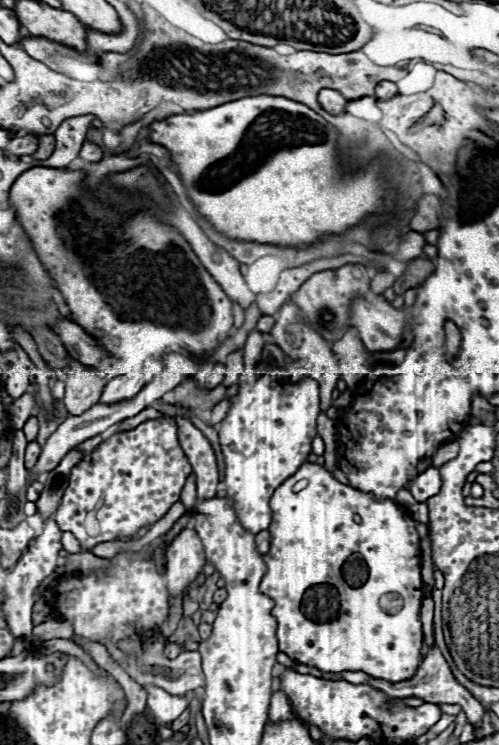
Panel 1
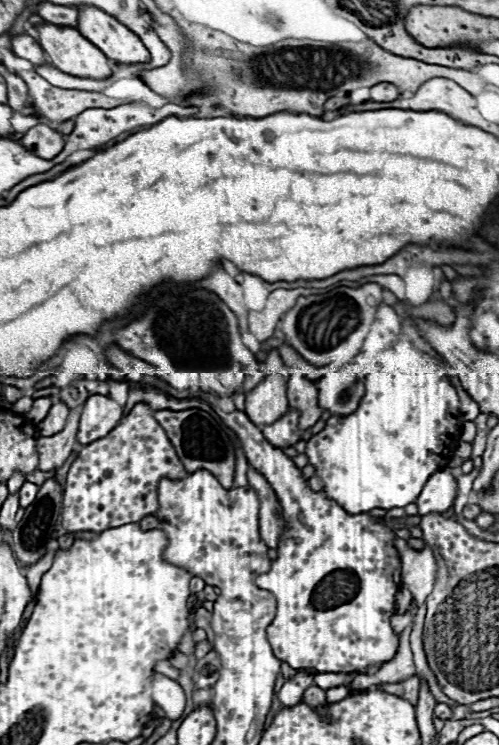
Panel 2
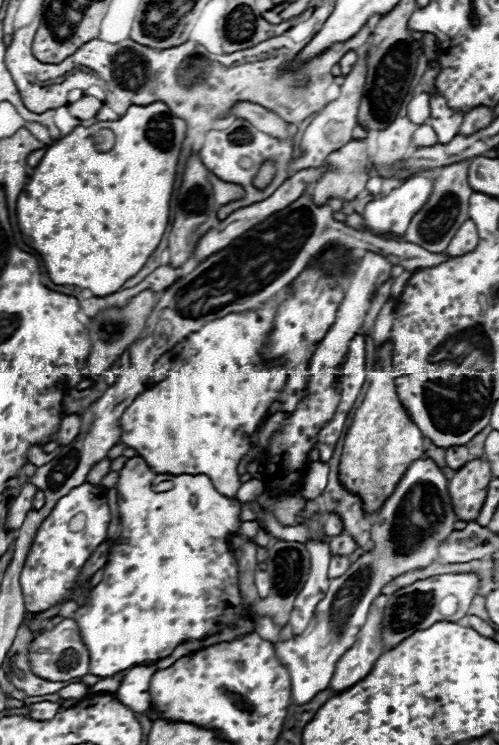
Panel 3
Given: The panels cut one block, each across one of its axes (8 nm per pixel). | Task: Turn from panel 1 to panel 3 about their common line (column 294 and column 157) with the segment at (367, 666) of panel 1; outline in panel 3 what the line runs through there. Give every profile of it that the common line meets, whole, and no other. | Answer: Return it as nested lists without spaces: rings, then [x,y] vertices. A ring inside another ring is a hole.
[[[136,456],[136,458],[130,458],[126,462],[126,466],[120,470],[120,480],[116,484],[116,490],[118,490],[118,510],[120,510],[120,520],[122,520],[122,532],[120,532],[120,538],[114,542],[112,550],[110,550],[110,556],[108,556],[108,562],[104,566],[104,576],[100,580],[98,586],[94,586],[94,590],[90,592],[88,596],[88,602],[84,606],[80,606],[76,612],[74,612],[74,620],[78,624],[78,630],[80,630],[80,636],[82,636],[82,642],[84,646],[88,648],[88,654],[90,654],[90,674],[94,676],[100,676],[100,678],[106,678],[106,676],[114,676],[118,674],[120,670],[126,670],[126,668],[132,668],[132,666],[140,666],[140,664],[146,664],[146,662],[156,662],[156,660],[162,660],[166,656],[170,656],[174,652],[176,646],[188,642],[188,640],[202,640],[206,636],[214,636],[214,634],[220,634],[224,628],[228,626],[234,626],[238,618],[250,614],[250,610],[242,604],[242,596],[240,596],[240,590],[238,590],[238,564],[234,560],[234,554],[232,554],[232,548],[228,544],[230,536],[236,534],[240,530],[240,510],[242,510],[242,502],[238,502],[236,498],[226,498],[222,496],[210,482],[208,476],[204,474],[180,474],[180,476],[174,476],[174,474],[156,474],[144,458]],[[162,480],[172,480],[174,482],[174,488],[168,490],[168,492],[152,492],[150,486],[152,484],[158,484]],[[192,496],[198,496],[198,502],[196,506],[190,504]]]

